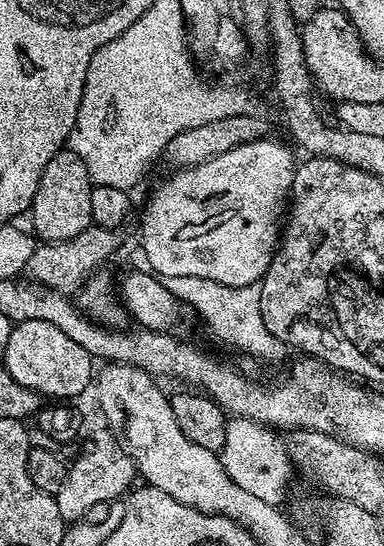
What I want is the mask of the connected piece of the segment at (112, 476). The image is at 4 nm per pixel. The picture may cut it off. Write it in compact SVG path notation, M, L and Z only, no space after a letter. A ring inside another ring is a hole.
M107 428L95 431L80 445L79 456L70 463L68 482L56 492L56 505L59 514L63 515L66 523L82 521L91 508L99 503L112 503L124 497L131 489L133 480L136 481L136 467L132 458L125 454L114 436Z

